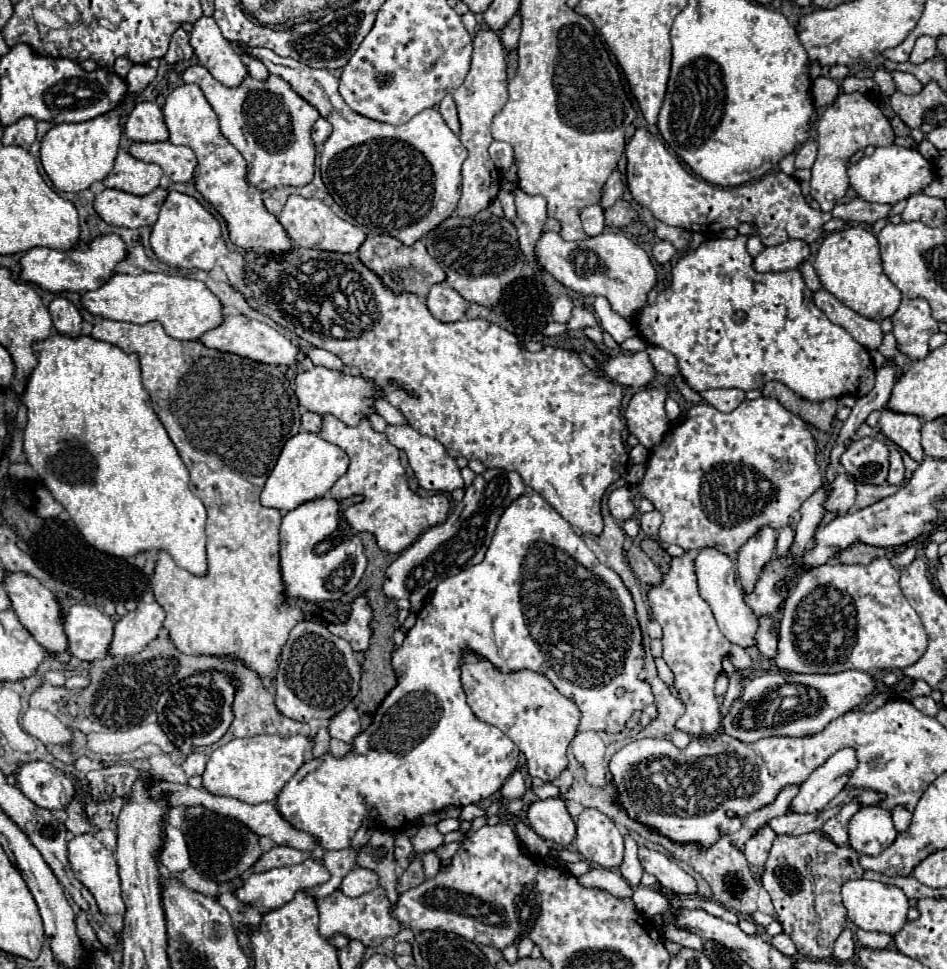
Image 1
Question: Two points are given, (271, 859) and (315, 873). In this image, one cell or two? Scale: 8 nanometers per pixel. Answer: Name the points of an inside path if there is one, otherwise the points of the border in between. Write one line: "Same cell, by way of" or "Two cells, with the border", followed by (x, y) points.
Two cells, with the border (251, 871), (263, 872), (264, 870), (270, 870), (270, 868), (295, 866), (308, 858), (314, 859)

